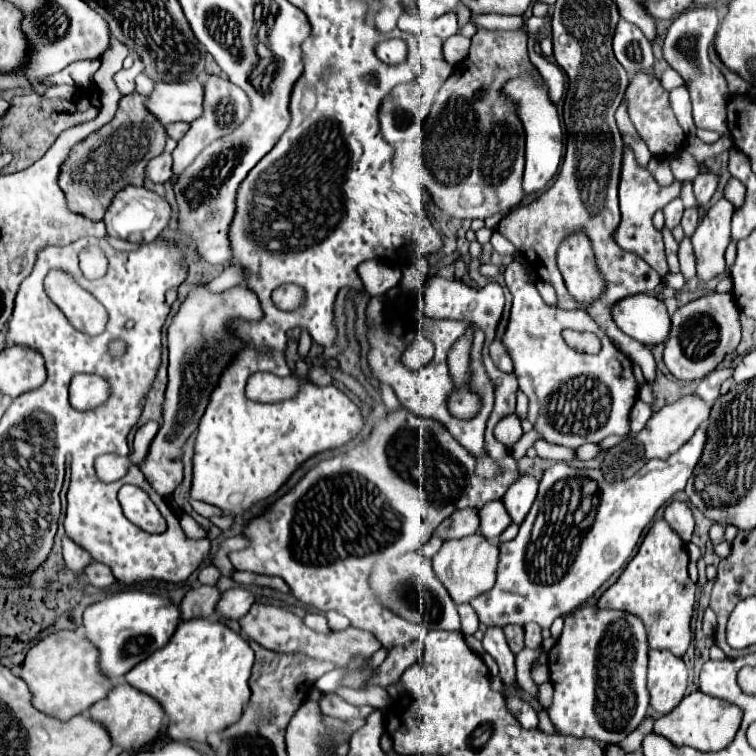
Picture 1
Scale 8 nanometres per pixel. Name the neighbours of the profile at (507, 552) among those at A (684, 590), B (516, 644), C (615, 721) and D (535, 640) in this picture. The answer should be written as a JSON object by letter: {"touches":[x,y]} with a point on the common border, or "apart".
{"A":{"touches":[631,558]},"B":{"touches":[513,624]},"C":{"touches":[573,610]},"D":{"touches":[533,622]}}

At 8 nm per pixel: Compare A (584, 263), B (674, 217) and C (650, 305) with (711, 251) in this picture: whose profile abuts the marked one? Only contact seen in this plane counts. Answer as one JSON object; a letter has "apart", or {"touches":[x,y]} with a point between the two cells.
{"A":"apart","B":"apart","C":"apart"}

